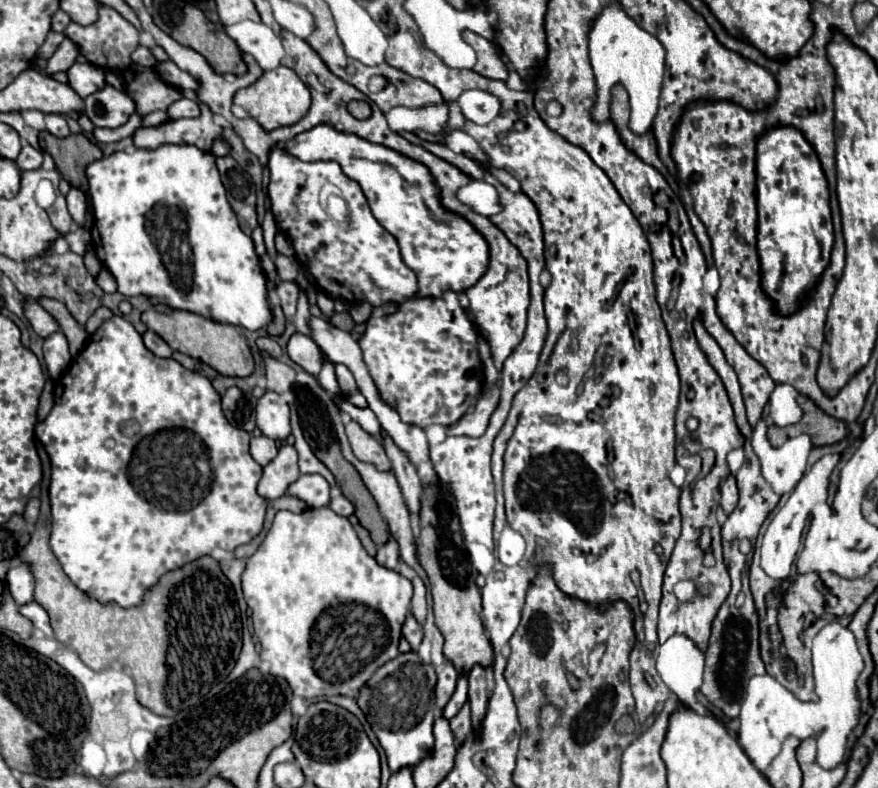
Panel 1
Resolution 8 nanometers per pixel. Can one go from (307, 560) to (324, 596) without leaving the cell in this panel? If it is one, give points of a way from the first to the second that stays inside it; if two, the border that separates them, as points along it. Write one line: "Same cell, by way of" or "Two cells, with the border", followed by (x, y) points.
Same cell, by way of (320, 579)

